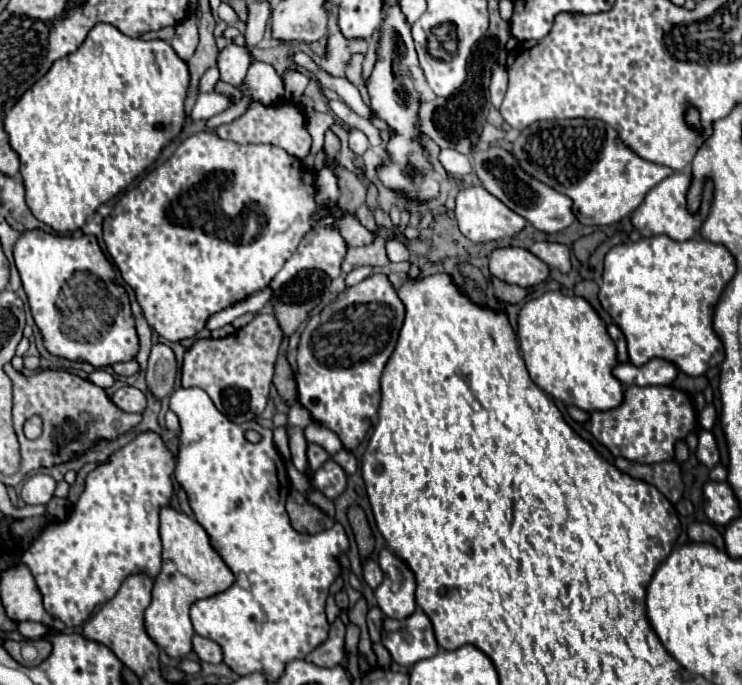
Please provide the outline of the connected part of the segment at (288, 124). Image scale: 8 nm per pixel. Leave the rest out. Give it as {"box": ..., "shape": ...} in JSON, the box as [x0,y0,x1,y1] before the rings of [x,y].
{"box":[215,99,311,159],"shape":[[[281,99],[279,103],[273,103],[273,105],[263,105],[259,101],[251,101],[247,111],[239,119],[235,119],[229,125],[217,127],[215,133],[221,139],[229,139],[235,143],[271,143],[271,145],[283,147],[289,155],[293,155],[297,159],[303,159],[311,147],[311,135],[305,125],[305,115],[291,99]]]}

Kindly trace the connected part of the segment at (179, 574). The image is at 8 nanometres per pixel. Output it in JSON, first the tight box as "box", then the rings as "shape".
{"box":[145,507,235,657],"shape":[[[161,507],[160,537],[162,542],[161,573],[153,585],[153,599],[145,611],[145,623],[149,637],[169,655],[169,657],[183,657],[191,651],[191,637],[193,625],[189,621],[189,607],[197,599],[211,597],[219,591],[225,591],[233,581],[235,575],[211,545],[207,531],[185,513],[173,507]]]}

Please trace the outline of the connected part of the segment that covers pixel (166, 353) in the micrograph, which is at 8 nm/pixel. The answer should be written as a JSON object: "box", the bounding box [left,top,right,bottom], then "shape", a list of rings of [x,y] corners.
{"box":[147,343,175,399],"shape":[[[155,343],[149,355],[149,367],[147,367],[147,385],[149,391],[157,397],[163,399],[173,391],[173,381],[175,381],[175,355],[169,345]]]}

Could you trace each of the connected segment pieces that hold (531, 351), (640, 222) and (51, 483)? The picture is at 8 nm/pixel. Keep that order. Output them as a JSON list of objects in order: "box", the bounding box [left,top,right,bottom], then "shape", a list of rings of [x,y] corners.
[{"box":[517,291,623,411],"shape":[[[545,291],[527,301],[517,317],[517,339],[533,383],[551,397],[583,411],[607,411],[623,401],[623,385],[611,373],[617,365],[615,345],[583,297]]]},{"box":[631,173,711,241],"shape":[[[673,173],[673,175],[665,177],[659,185],[655,185],[655,187],[645,195],[645,199],[641,201],[641,205],[631,213],[631,223],[633,223],[633,227],[635,227],[643,237],[653,237],[653,235],[661,235],[661,233],[663,233],[663,235],[669,235],[669,237],[675,239],[675,241],[687,241],[687,239],[691,239],[691,237],[697,237],[699,227],[701,227],[701,221],[703,221],[703,217],[707,215],[707,209],[709,209],[711,185],[709,185],[709,183],[705,185],[701,211],[699,211],[697,215],[691,215],[691,213],[687,213],[687,205],[685,205],[685,195],[687,195],[689,183],[691,183],[691,175],[689,175],[689,173]]]},{"box":[21,473,55,505],"shape":[[[37,473],[25,481],[23,491],[21,491],[21,499],[27,505],[39,505],[39,503],[47,505],[53,497],[53,491],[55,491],[55,479],[51,475]]]}]

